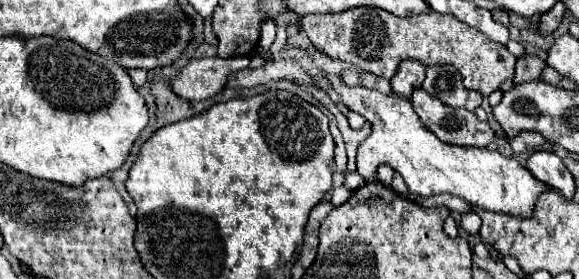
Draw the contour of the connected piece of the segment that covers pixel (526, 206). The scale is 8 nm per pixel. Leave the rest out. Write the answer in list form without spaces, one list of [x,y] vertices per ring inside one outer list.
[[[327,76],[349,110],[359,112],[373,124],[371,136],[359,144],[357,152],[357,174],[361,174],[365,180],[375,176],[379,164],[389,164],[405,178],[409,192],[415,196],[435,196],[447,192],[481,210],[519,218],[529,218],[539,196],[551,190],[549,186],[541,184],[541,180],[535,180],[535,176],[525,166],[521,166],[517,158],[507,158],[487,148],[453,146],[437,140],[421,126],[409,100],[397,94],[381,94],[369,88],[347,88],[339,76]]]

